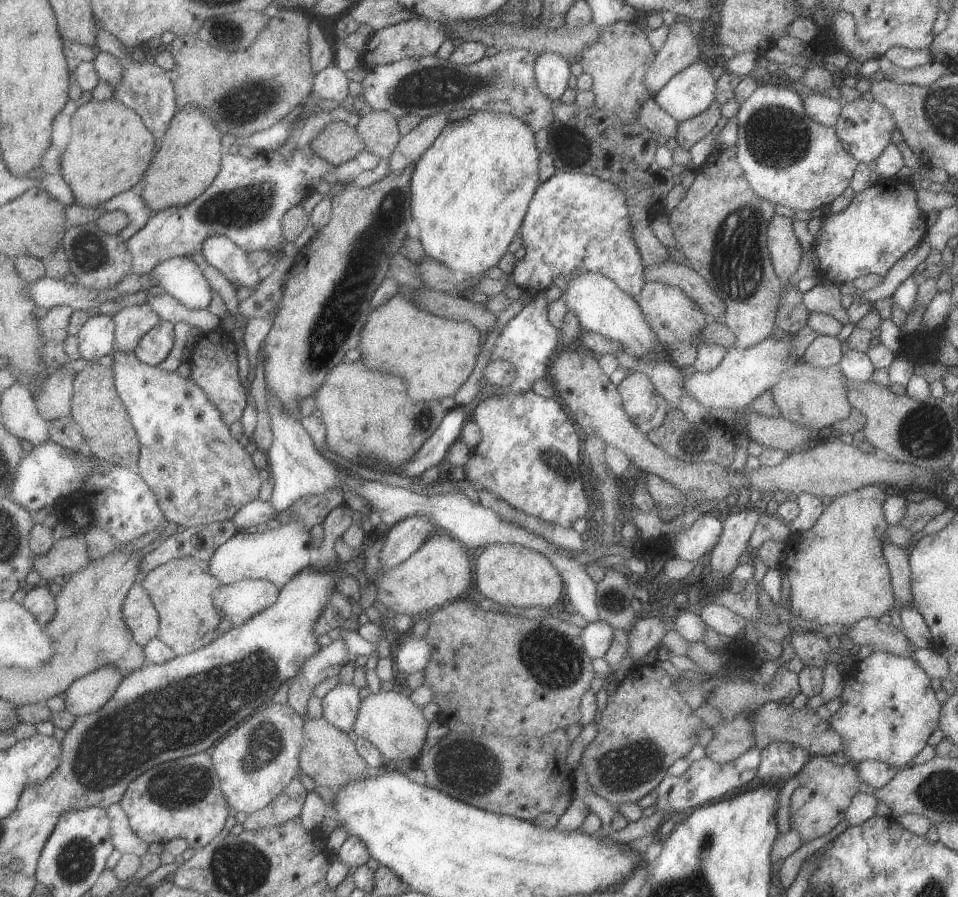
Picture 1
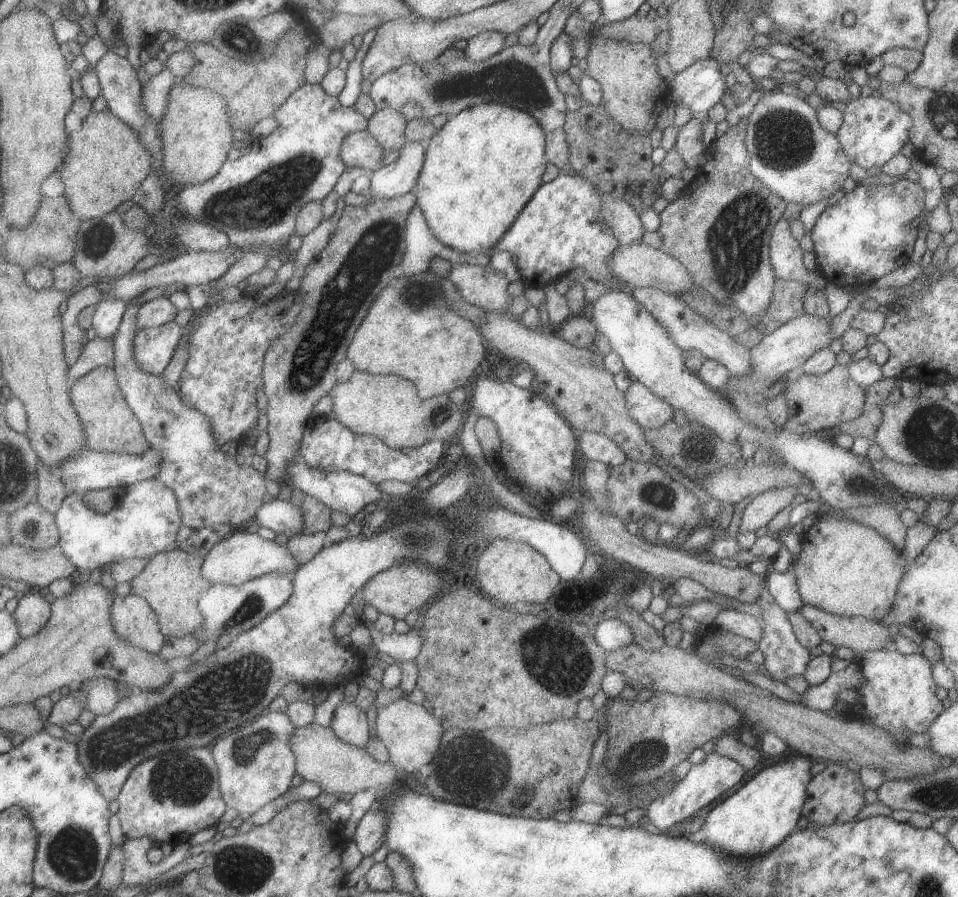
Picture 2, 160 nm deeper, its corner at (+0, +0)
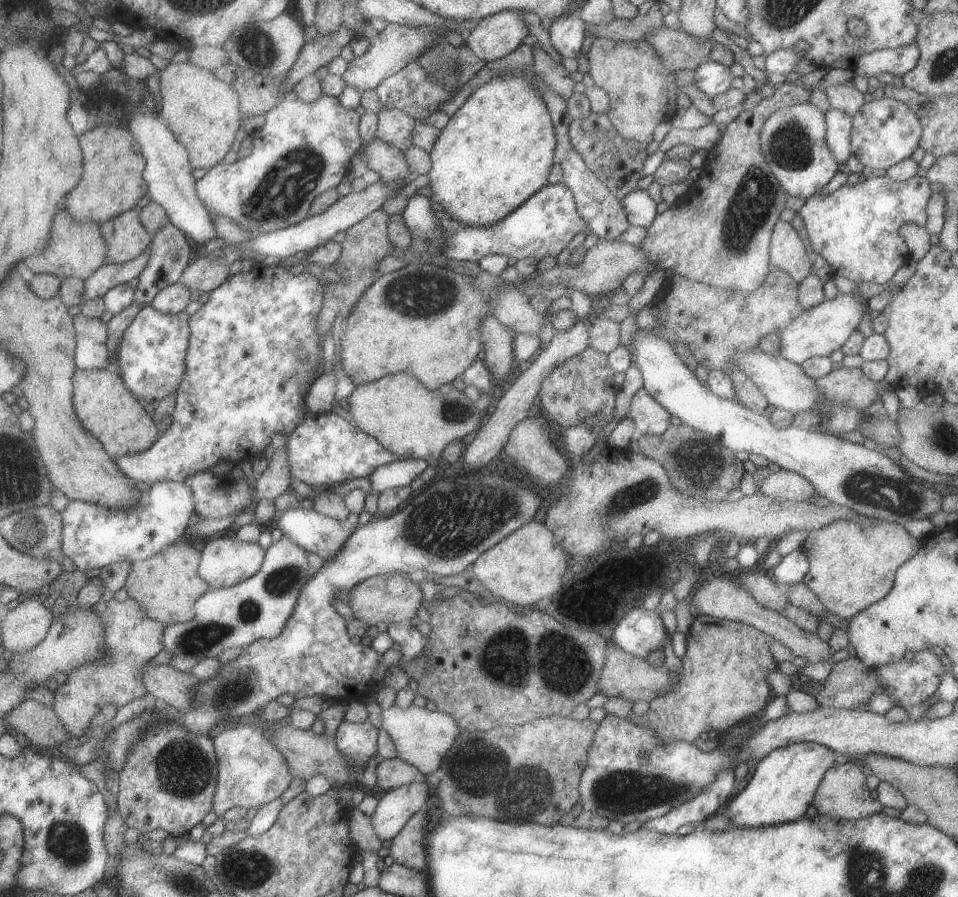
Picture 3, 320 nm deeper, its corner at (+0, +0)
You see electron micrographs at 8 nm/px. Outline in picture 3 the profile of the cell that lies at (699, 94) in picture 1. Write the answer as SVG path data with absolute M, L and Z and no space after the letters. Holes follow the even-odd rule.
M709 59L701 62L693 70L693 76L695 76L695 88L701 90L709 99L726 92L731 87L731 80L734 78L727 66Z

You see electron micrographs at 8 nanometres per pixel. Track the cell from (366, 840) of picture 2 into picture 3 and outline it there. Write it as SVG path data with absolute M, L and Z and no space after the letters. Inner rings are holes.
M425 781L399 786L385 792L377 800L369 822L381 842L393 839L405 826L405 822L425 807L428 787Z

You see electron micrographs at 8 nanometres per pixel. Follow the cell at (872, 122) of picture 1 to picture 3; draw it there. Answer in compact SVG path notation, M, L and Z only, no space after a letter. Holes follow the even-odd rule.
M882 97L861 104L859 110L851 116L849 132L849 150L863 167L886 171L893 164L910 158L919 145L921 124L909 108L897 100Z

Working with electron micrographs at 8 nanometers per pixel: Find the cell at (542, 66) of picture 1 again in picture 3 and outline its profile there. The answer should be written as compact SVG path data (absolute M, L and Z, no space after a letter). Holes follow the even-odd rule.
M567 14L552 20L548 29L549 39L555 51L563 58L576 59L580 54L581 44L587 25L577 14Z

